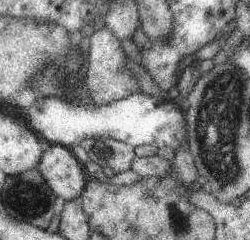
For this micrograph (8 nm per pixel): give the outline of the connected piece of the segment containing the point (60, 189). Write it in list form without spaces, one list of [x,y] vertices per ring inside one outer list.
[[[51,144],[41,154],[37,170],[53,194],[61,196],[65,202],[77,200],[85,188],[81,162],[75,158],[71,148],[65,148],[61,144]]]

